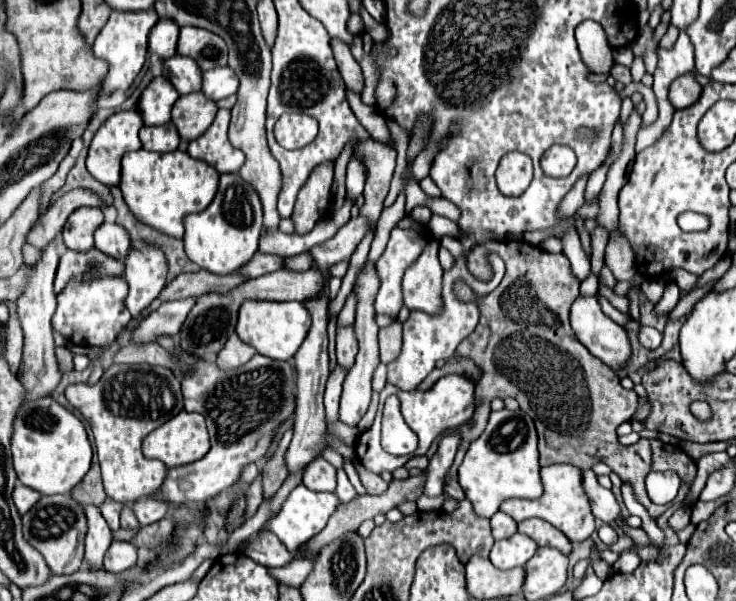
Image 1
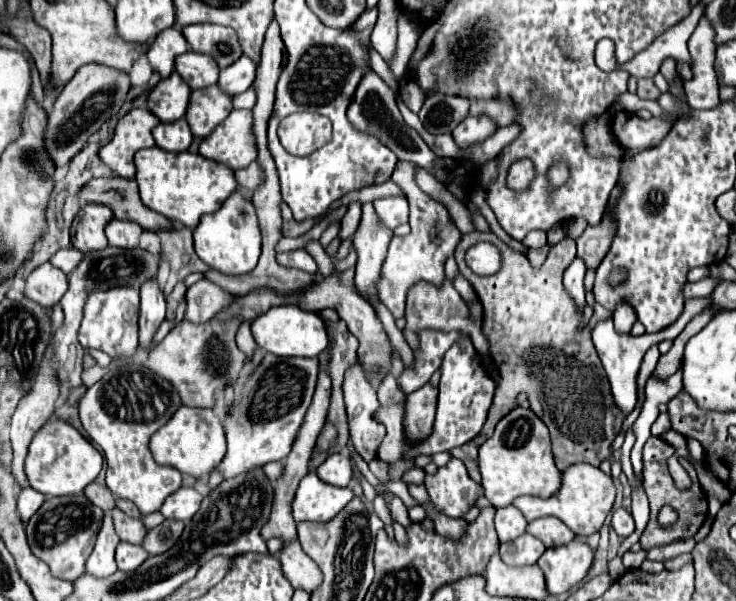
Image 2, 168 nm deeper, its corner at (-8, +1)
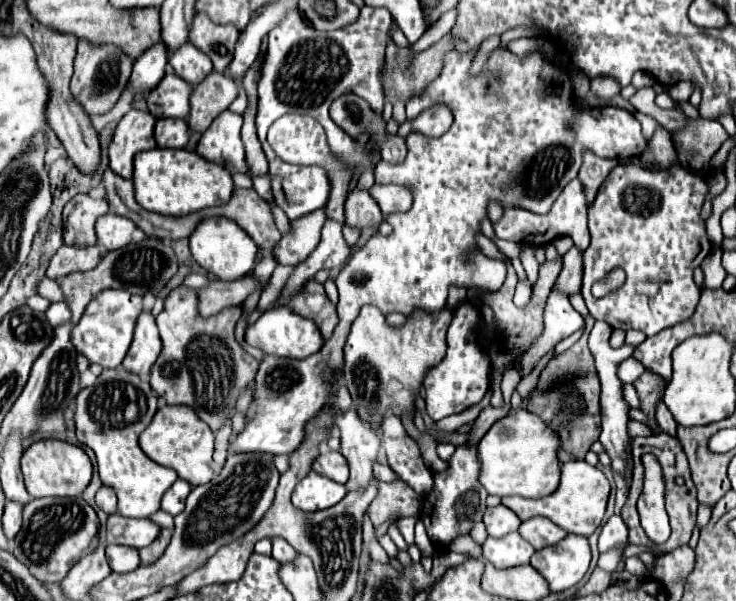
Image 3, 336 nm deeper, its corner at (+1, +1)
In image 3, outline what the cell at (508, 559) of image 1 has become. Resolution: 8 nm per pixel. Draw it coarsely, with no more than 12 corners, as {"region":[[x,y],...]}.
{"region":[[519,532],[487,538],[483,556],[495,568],[529,564],[533,552]]}

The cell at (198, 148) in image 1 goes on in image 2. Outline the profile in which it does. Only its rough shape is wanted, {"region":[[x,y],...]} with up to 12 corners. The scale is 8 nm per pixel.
{"region":[[232,110],[200,154],[232,170],[256,160],[252,110]]}

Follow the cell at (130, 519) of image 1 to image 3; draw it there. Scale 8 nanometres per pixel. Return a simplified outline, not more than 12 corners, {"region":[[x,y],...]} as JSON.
{"region":[[101,486],[95,502],[105,514],[117,512],[117,496]]}

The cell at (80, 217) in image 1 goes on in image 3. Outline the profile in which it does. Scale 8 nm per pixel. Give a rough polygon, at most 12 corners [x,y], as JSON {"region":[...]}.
{"region":[[75,196],[65,216],[67,246],[95,246],[95,222],[105,200]]}

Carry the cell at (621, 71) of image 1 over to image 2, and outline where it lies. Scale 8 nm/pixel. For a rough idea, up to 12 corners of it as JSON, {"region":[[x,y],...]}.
{"region":[[650,78],[638,80],[642,100],[658,100],[660,90]]}

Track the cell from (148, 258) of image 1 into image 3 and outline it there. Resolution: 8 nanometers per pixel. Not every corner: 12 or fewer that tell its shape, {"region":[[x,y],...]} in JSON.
{"region":[[143,310],[123,366],[147,376],[161,352],[155,316]]}

